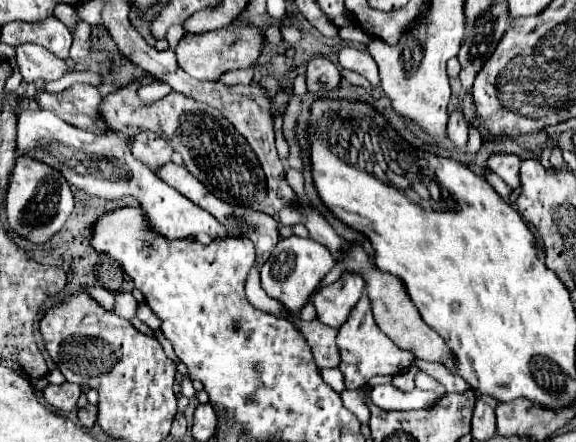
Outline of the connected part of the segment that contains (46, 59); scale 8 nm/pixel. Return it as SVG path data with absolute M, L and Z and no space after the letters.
M32 42L16 46L16 64L26 82L34 82L38 78L58 80L68 68L64 60L58 60L50 50Z

